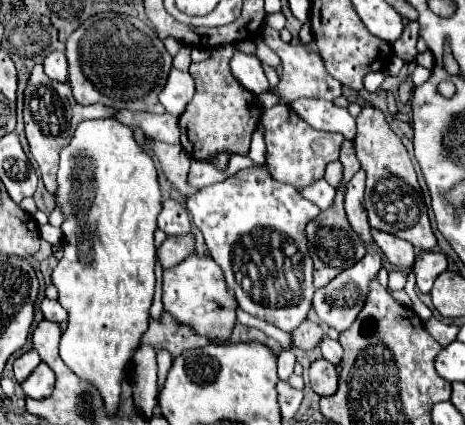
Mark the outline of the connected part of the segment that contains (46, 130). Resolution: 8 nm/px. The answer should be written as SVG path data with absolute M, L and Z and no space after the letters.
M36 66L32 70L32 76L28 80L28 86L24 90L24 122L26 122L26 138L30 144L30 152L34 156L34 160L40 166L40 174L42 180L48 188L50 194L56 192L58 182L56 182L56 172L58 172L58 154L62 150L62 146L66 146L70 142L70 138L74 136L74 130L78 128L78 124L82 120L92 120L92 118L108 118L114 116L116 110L114 108L106 108L106 106L82 106L78 102L74 102L74 96L70 92L68 84L60 84L50 80L44 70L40 66Z

